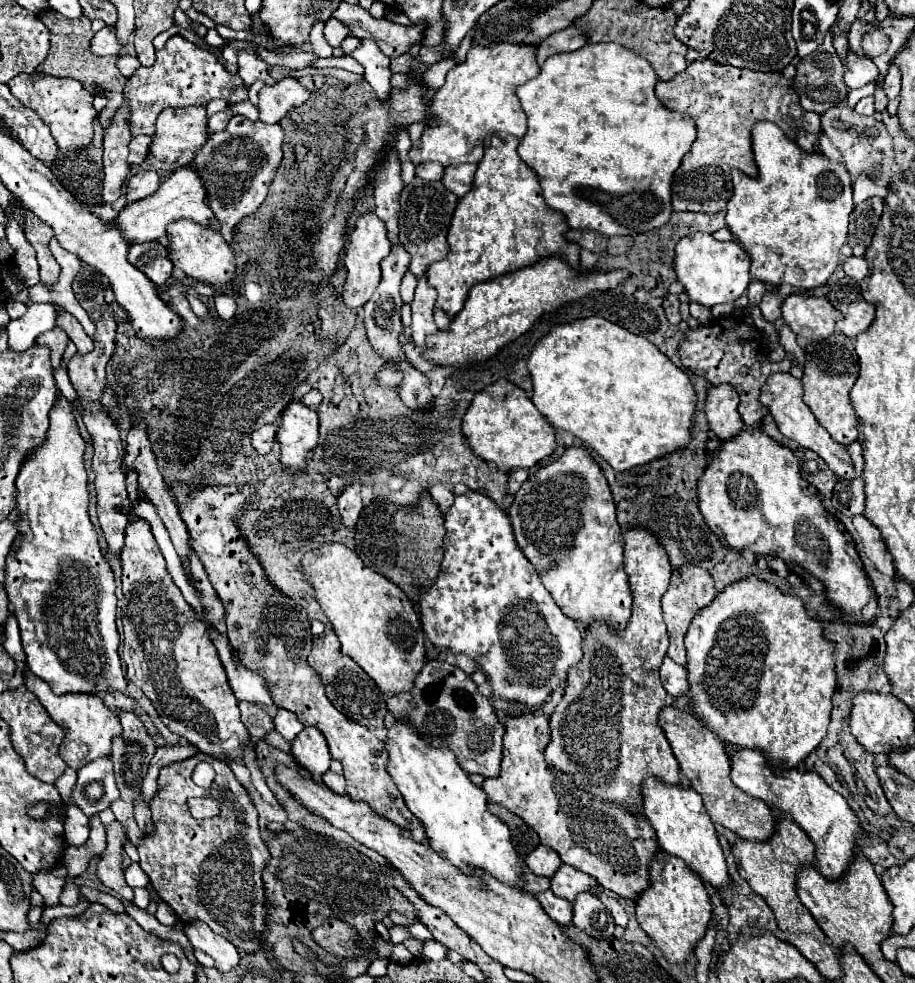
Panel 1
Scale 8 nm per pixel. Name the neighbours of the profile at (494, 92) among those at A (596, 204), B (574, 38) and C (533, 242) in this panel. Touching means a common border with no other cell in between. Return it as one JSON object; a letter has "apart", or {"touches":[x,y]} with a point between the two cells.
{"A":{"touches":[521,104]},"B":{"touches":[535,57]},"C":{"touches":[499,139]}}

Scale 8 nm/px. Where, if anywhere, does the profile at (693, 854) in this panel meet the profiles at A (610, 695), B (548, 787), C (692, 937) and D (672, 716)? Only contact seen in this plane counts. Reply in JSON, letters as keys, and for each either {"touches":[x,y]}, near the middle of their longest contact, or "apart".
{"A":{"touches":[659,781]},"B":{"touches":[654,831]},"C":{"touches":[685,865]},"D":{"touches":[703,804]}}

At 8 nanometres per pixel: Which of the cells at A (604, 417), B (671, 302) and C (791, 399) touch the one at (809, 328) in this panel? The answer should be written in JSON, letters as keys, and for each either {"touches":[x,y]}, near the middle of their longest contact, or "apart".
{"A":"apart","B":"apart","C":"apart"}

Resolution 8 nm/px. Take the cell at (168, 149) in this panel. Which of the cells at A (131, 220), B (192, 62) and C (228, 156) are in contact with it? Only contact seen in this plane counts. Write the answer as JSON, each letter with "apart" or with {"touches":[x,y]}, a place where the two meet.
{"A":{"touches":[176,169]},"B":{"touches":[173,107]},"C":{"touches":[200,147]}}

